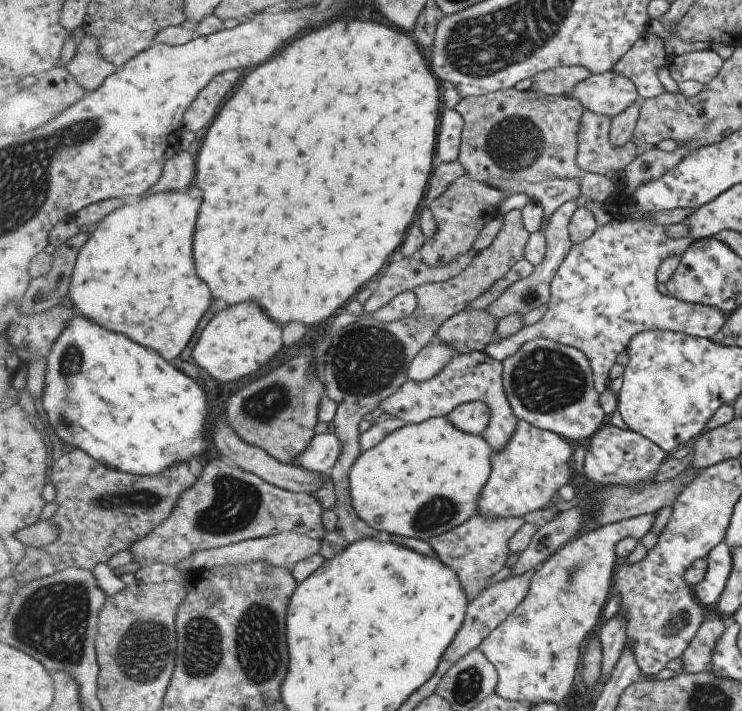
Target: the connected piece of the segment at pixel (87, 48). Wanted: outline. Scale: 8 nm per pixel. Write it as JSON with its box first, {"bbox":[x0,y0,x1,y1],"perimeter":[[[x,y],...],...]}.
{"bbox":[66,23,119,92],"perimeter":[[[84,23],[82,27],[84,37],[77,44],[75,55],[66,68],[91,92],[99,88],[119,68],[100,53],[100,40],[93,34],[85,33],[89,24]]]}

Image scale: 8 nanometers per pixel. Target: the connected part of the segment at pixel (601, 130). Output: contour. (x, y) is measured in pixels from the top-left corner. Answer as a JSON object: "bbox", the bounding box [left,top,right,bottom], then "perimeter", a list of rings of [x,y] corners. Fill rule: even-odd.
{"bbox":[578,109,637,176],"perimeter":[[[587,109],[582,119],[578,164],[585,170],[607,176],[615,170],[624,174],[633,160],[637,158],[635,139],[623,148],[615,148],[611,139],[612,118]]]}

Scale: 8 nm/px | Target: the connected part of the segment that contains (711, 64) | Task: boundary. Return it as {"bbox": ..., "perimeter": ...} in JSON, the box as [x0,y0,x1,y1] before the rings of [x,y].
{"bbox":[667,49,723,85],"perimeter":[[[711,49],[670,56],[667,65],[669,76],[678,85],[685,81],[709,84],[720,75],[723,68],[723,58]]]}

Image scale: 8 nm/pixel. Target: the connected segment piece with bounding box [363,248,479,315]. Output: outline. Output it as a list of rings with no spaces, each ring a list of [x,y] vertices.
[[[475,248],[467,251],[464,255],[456,257],[451,264],[444,267],[430,267],[424,261],[415,257],[398,256],[395,260],[391,261],[386,271],[382,273],[374,287],[372,287],[372,294],[363,304],[364,312],[370,315],[375,314],[381,307],[390,303],[396,296],[408,290],[414,290],[422,284],[429,283],[444,283],[456,276],[459,276],[475,259],[479,251]]]

